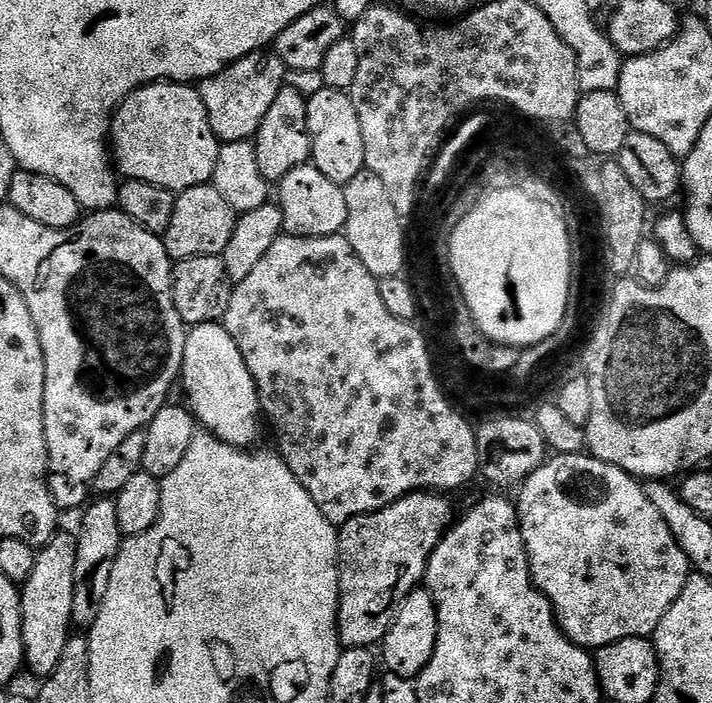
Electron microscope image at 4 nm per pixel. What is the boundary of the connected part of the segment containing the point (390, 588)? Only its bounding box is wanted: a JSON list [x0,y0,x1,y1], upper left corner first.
[338,492,452,648]

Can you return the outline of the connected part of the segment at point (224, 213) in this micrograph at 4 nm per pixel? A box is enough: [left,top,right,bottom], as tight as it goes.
[162,183,238,262]

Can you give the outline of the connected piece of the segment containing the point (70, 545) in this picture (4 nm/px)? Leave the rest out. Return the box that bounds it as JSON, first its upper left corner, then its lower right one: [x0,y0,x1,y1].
[20,531,78,678]

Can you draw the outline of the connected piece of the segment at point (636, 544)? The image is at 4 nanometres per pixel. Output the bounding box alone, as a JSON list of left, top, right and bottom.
[514,452,690,650]

